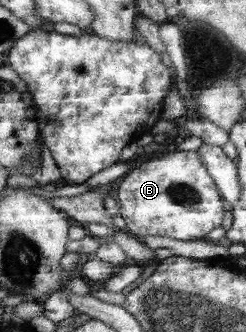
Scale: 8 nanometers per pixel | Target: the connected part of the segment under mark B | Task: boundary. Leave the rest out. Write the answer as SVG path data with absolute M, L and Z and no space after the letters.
M196 150L174 151L149 159L120 179L109 196L120 206L118 214L126 222L125 230L135 237L166 236L184 241L207 239L214 228L222 226L229 208Z

